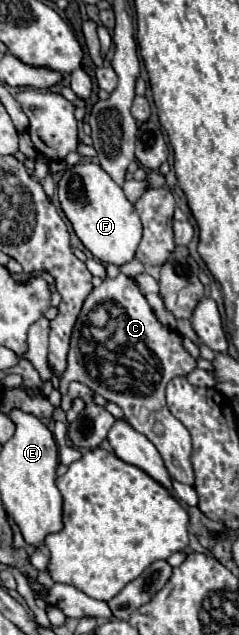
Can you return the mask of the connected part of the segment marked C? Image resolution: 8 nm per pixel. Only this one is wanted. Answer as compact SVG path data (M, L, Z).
M119 274L117 278L105 278L101 286L93 288L85 298L77 324L73 328L67 370L61 378L61 394L65 394L69 382L81 382L109 402L115 402L131 428L141 432L159 450L173 480L193 484L191 470L191 434L179 422L163 402L165 386L175 376L187 376L197 368L197 362L183 348L181 334L165 328L139 286Z

